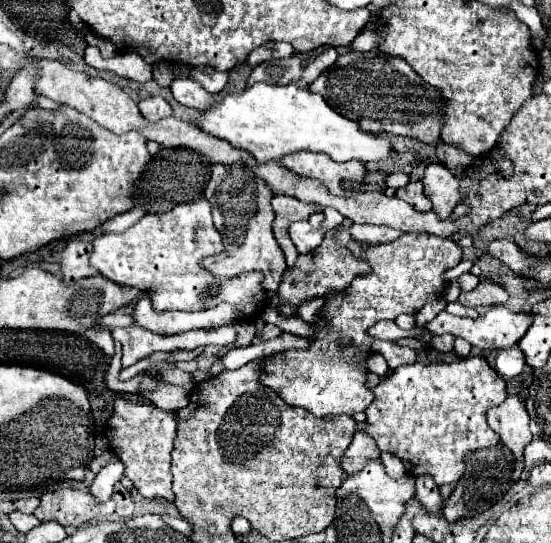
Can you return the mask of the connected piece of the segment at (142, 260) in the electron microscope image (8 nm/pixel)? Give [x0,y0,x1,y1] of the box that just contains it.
[90,198,266,320]

